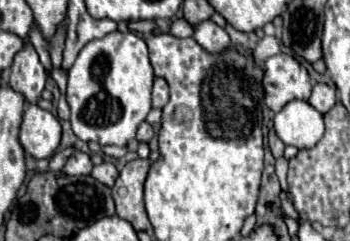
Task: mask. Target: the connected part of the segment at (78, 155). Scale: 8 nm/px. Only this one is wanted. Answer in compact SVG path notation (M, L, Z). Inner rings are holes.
M73 151L73 155L67 159L63 173L65 175L89 175L93 169L93 163L87 153L83 151Z

